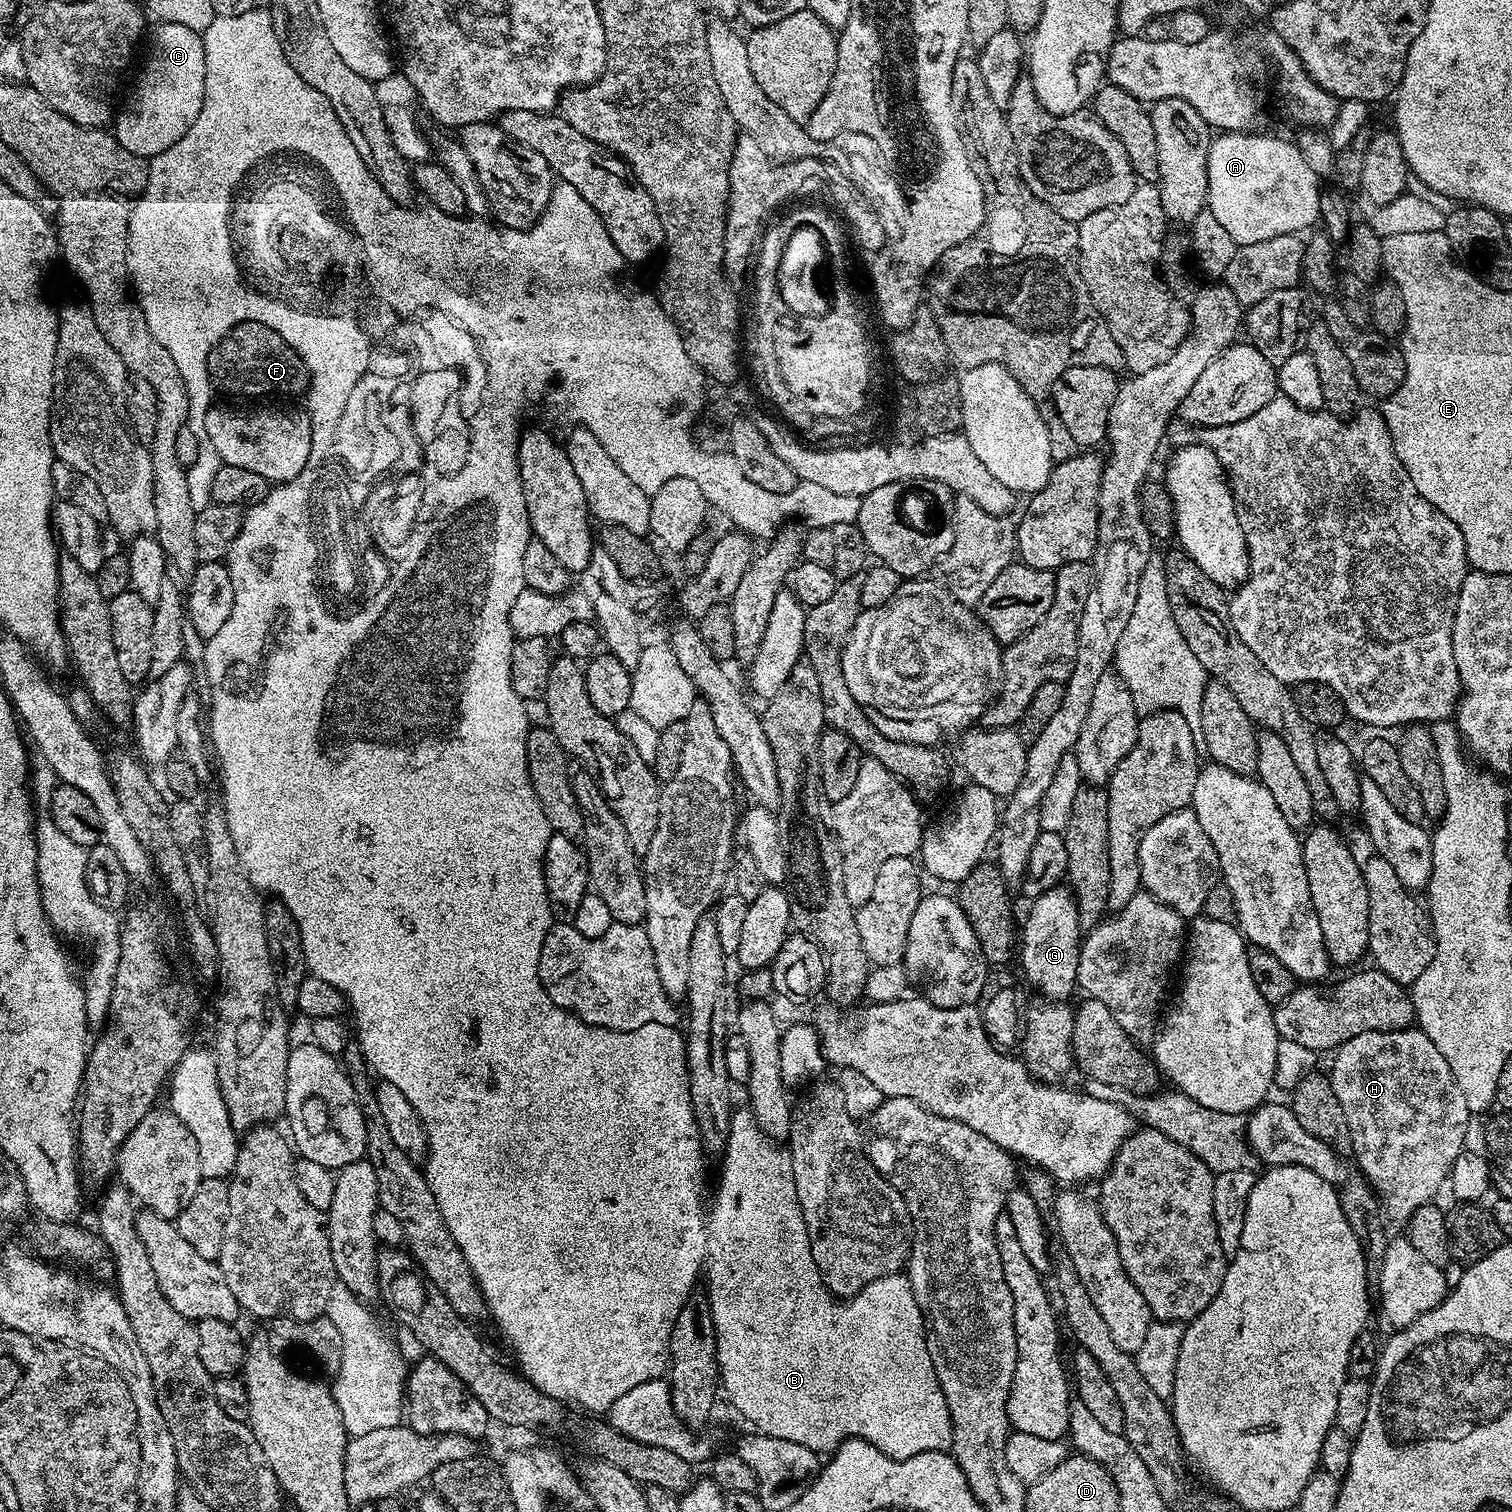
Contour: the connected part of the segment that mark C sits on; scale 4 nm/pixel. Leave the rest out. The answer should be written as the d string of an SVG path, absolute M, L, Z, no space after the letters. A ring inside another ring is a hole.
M157 23L156 33L152 36L152 45L148 48L148 61L132 88L132 97L124 104L124 109L117 111L114 116L114 135L117 142L126 146L130 154L141 158L151 158L162 154L162 150L170 150L186 130L198 118L198 110L202 110L204 101L204 86L206 84L206 56L204 54L203 35L186 26Z

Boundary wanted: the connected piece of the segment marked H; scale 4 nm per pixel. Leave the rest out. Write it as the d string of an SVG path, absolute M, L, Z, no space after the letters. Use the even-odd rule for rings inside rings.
M1411 1027L1402 1031L1366 1031L1363 1034L1355 1035L1346 1043L1340 1045L1333 1055L1334 1062L1331 1070L1328 1070L1328 1077L1334 1089L1334 1094L1338 1097L1338 1102L1342 1105L1342 1110L1345 1111L1346 1122L1350 1128L1351 1136L1351 1151L1355 1154L1359 1168L1357 1168L1368 1180L1370 1186L1380 1195L1381 1205L1383 1206L1385 1215L1390 1219L1407 1223L1416 1209L1420 1209L1424 1204L1431 1203L1435 1198L1441 1186L1447 1183L1449 1171L1452 1169L1454 1159L1458 1154L1465 1151L1466 1138L1470 1128L1470 1119L1472 1113L1466 1104L1466 1098L1462 1095L1462 1090L1459 1089L1457 1080L1453 1076L1453 1071L1450 1070L1450 1064L1446 1062L1446 1058L1439 1053L1437 1046L1426 1034L1419 1028Z

